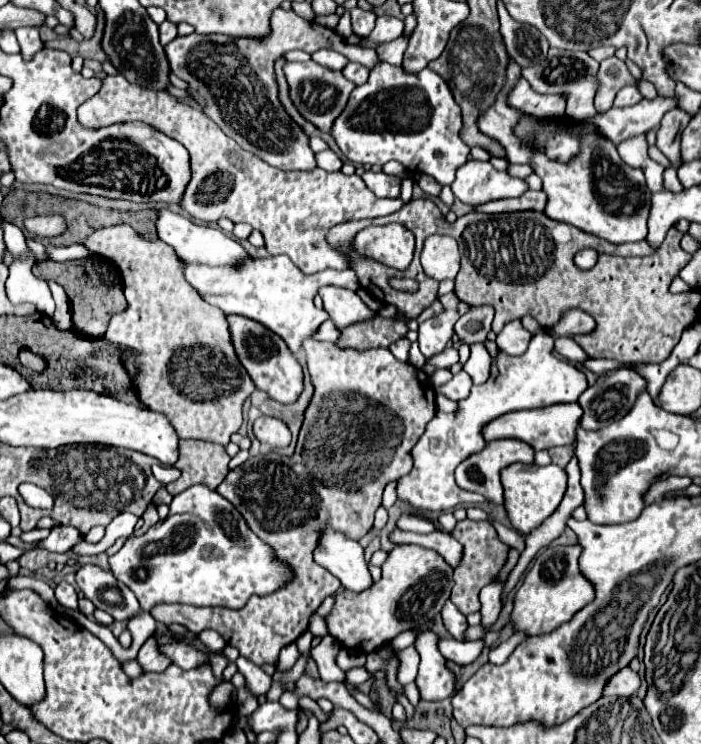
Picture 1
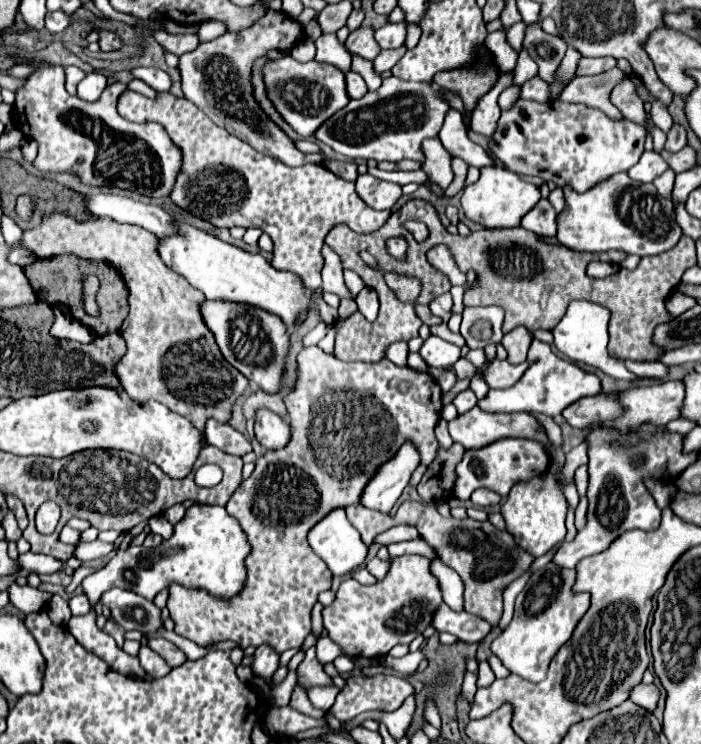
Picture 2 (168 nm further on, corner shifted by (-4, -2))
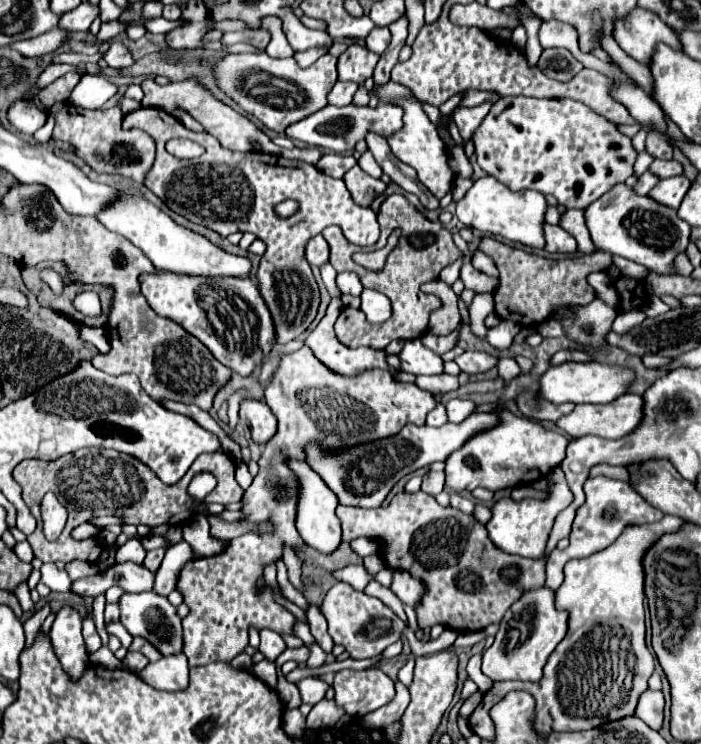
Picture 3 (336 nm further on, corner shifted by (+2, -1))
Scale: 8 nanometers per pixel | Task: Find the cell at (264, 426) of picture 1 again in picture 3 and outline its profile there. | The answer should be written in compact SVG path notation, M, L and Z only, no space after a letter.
M243 399L239 417L247 423L253 441L259 445L265 445L277 431L277 419L265 401Z

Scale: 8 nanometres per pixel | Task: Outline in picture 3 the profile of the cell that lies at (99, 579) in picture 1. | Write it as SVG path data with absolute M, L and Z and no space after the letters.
M155 591L147 593L125 593L119 599L121 605L121 623L127 627L131 635L145 637L163 657L177 655L183 651L183 627L181 627L181 617L177 615L177 607L167 601L167 597L157 595Z

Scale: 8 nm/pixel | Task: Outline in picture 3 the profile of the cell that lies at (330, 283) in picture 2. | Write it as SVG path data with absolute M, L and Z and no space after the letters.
M315 235L305 245L305 257L311 265L321 267L325 261L329 261L329 245L323 239L323 235Z

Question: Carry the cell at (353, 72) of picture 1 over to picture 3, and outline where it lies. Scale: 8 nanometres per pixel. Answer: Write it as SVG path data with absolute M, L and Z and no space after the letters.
M337 81L335 87L327 95L327 101L331 105L349 105L353 101L355 91L357 91L357 83L341 83L341 81Z

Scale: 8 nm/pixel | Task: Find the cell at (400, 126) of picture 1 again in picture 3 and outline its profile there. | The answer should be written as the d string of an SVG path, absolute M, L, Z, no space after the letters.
M379 103L375 109L371 109L369 105L365 105L365 107L327 105L321 111L309 115L297 123L291 123L285 129L285 135L305 141L315 147L327 147L337 153L343 153L343 151L351 151L359 139L365 139L365 131L377 131L379 135L389 137L397 129L401 129L401 109L399 107L393 107L387 103Z

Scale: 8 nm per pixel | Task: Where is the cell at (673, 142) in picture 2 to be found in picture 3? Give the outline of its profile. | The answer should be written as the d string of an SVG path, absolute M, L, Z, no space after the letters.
M647 135L647 149L645 151L655 159L671 159L673 157L673 147L661 135Z

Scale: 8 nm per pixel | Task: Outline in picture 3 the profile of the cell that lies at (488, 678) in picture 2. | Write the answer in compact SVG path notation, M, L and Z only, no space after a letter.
M477 690L467 701L464 701L459 713L465 718L468 719L470 714L474 711L477 705L481 702L482 694Z

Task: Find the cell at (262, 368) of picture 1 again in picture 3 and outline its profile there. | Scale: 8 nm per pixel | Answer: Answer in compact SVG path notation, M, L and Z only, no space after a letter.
M155 271L139 277L141 293L151 309L173 319L187 333L197 337L217 361L247 377L269 355L273 345L273 321L257 285L247 277L193 277L169 271Z

